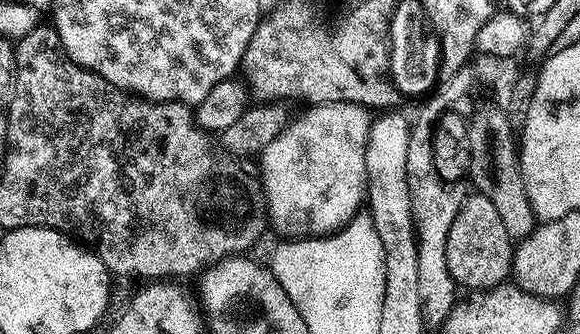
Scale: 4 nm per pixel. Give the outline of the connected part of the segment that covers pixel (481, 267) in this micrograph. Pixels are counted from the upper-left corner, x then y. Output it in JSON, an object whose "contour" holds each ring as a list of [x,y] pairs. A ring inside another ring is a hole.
{"contour":[[[480,192],[471,193],[467,201],[459,204],[456,219],[452,219],[446,254],[455,286],[462,288],[463,285],[466,291],[481,291],[503,284],[511,276],[516,245],[505,231],[495,204]]]}

